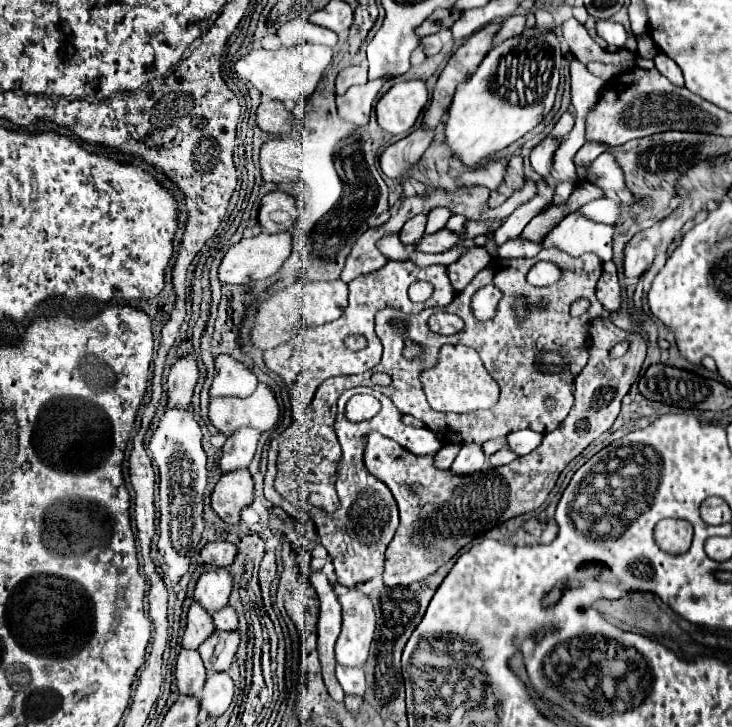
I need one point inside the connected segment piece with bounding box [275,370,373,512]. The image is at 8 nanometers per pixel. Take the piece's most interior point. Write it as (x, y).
(308, 456)

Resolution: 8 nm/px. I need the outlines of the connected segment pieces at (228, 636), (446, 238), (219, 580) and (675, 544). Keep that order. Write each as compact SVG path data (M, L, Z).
M213 632L199 646L199 654L209 672L227 672L239 646L239 632Z
M443 228L435 234L423 234L423 238L415 242L415 250L419 250L419 252L443 252L443 250L449 250L451 246L457 246L457 244L461 244L459 236L453 234L451 230Z
M223 568L209 570L197 580L195 600L201 604L201 608L205 608L209 614L213 614L219 608L227 606L231 586L233 586L233 580L227 570L223 570Z
M661 520L655 526L653 532L655 542L659 548L663 548L667 554L681 554L689 550L693 540L693 528L685 520Z

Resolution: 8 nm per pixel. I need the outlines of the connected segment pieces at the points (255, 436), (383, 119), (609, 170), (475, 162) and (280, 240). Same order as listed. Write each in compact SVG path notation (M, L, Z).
M241 428L233 436L227 438L223 446L223 456L219 460L219 468L223 474L235 472L239 468L249 468L259 442L259 430Z
M407 80L397 82L389 88L375 106L377 124L389 134L403 134L409 132L425 108L429 96L425 82L421 80Z
M609 152L597 156L591 164L589 164L589 174L587 180L591 184L595 184L597 188L603 188L605 192L619 192L623 190L623 172L615 162L615 156L611 156Z
M525 28L523 34L509 38L497 46L493 46L479 68L457 86L447 120L447 144L453 154L461 158L467 168L475 168L487 160L487 156L497 156L505 146L523 138L523 134L531 132L553 108L553 100L559 86L559 68L561 68L561 42L557 32L545 28Z
M261 232L259 236L243 238L241 242L233 244L229 252L223 256L217 276L223 284L247 284L253 280L265 280L281 268L281 264L289 258L289 254L291 254L291 234L289 232L279 232L279 234Z

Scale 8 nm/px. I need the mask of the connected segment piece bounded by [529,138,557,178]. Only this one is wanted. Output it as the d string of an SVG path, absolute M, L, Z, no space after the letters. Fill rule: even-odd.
M547 138L547 140L543 140L543 144L539 144L539 146L531 152L531 156L529 156L533 170L535 170L541 178L545 178L545 176L549 174L549 166L551 166L551 158L553 158L555 148L557 148L557 140Z

